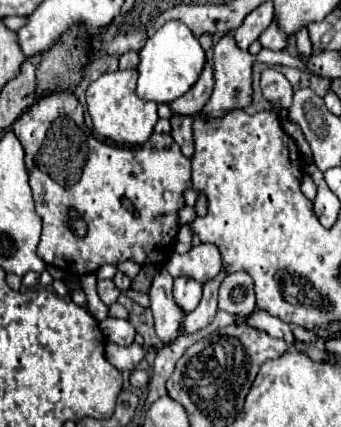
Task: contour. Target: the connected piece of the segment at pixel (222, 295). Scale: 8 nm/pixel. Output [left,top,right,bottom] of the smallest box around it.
[219,271,255,317]

